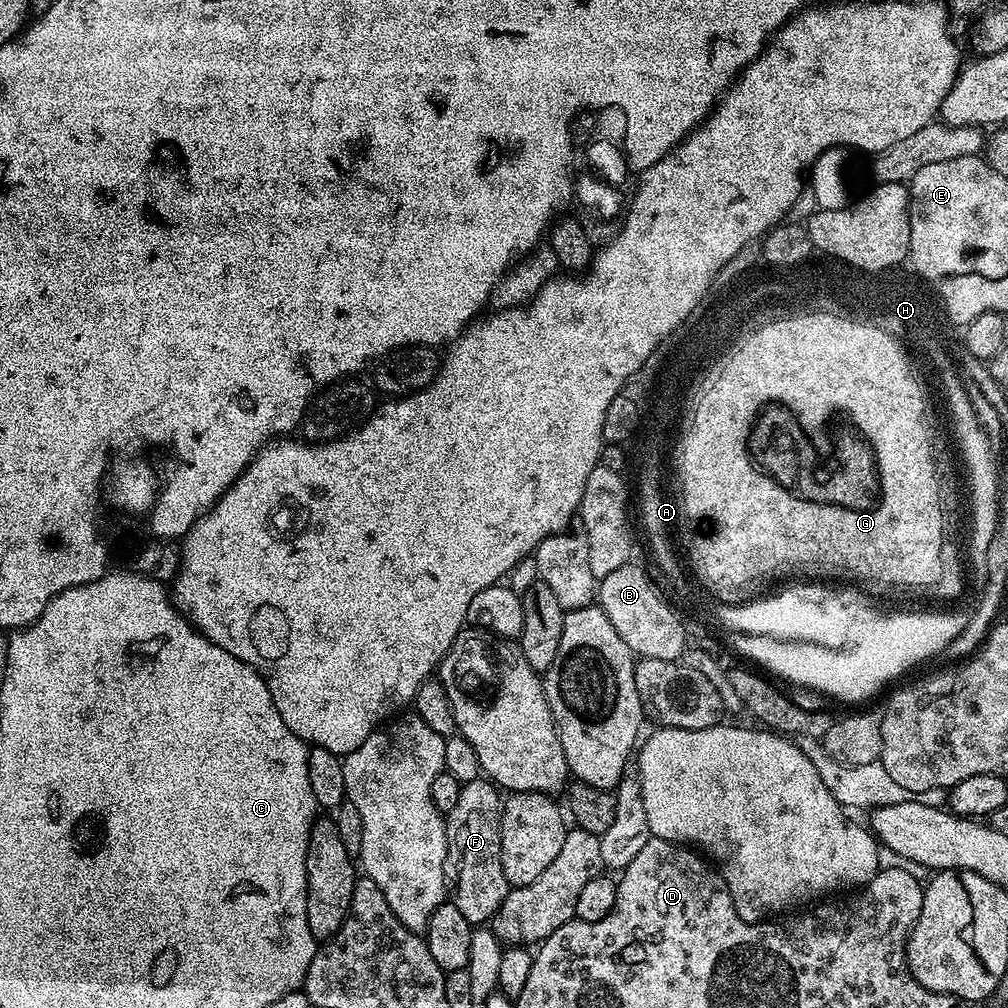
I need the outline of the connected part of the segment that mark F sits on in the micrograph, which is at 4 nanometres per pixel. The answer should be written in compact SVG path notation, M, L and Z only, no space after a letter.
M477 778L463 785L454 810L446 814L448 849L444 863L444 879L450 903L458 906L462 918L474 926L484 926L502 906L510 887L502 870L500 857L500 809L502 792L487 778Z

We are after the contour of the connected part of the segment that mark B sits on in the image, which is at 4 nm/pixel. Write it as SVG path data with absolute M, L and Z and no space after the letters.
M636 562L618 566L618 570L598 581L598 606L606 618L610 618L610 626L618 630L618 638L626 642L633 657L679 661L685 655L684 620L669 603L665 593L659 587L656 589L647 570L639 568Z

